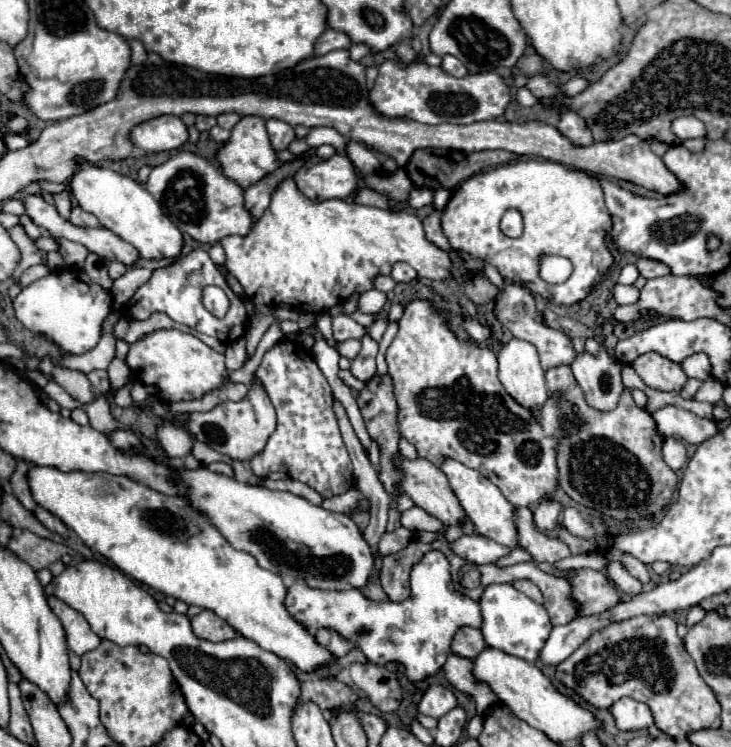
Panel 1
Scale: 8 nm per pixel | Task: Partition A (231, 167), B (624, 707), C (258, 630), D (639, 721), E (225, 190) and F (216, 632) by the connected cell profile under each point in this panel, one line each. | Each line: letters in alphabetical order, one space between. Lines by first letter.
A
B D
C
E
F

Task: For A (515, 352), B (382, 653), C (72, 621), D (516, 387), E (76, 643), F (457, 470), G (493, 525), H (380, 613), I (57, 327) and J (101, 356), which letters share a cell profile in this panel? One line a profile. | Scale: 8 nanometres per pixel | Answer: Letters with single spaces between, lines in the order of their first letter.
A D
B H
C E
F G
I
J

